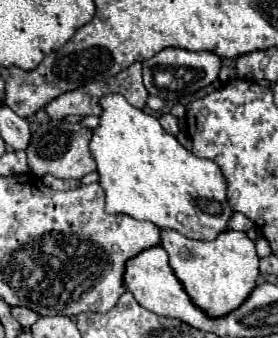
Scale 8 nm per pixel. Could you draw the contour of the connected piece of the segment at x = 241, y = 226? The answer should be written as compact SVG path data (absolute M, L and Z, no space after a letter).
M236 212L236 214L232 216L232 220L228 222L228 226L230 226L232 230L236 230L236 232L246 232L250 240L258 240L258 238L260 238L258 228L256 228L244 214L240 214L240 212Z

